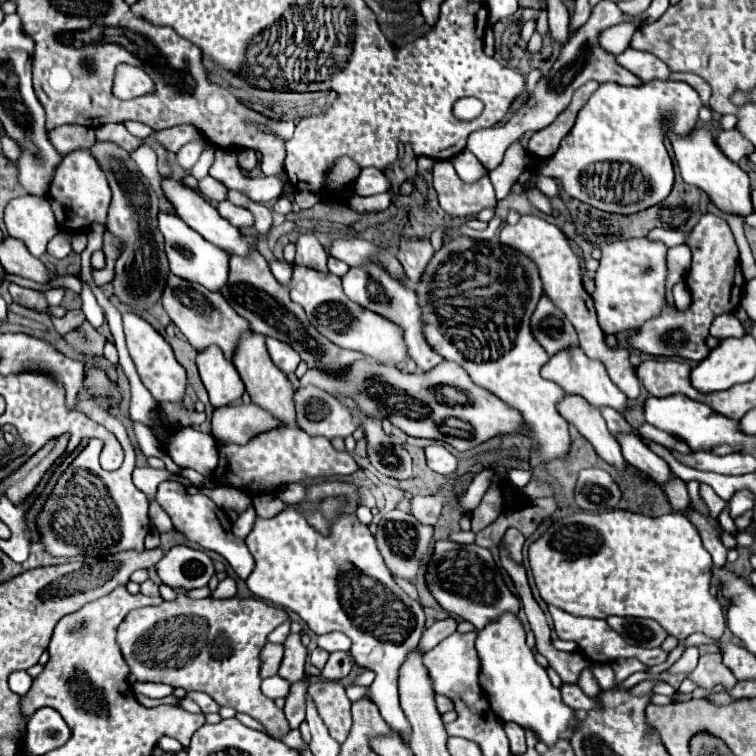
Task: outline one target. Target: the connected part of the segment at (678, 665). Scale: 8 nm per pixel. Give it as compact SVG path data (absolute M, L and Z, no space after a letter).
M687 647L685 653L681 655L681 659L675 661L665 673L681 673L681 675L689 675L689 673L697 667L697 659L699 659L699 649L697 649L697 647Z

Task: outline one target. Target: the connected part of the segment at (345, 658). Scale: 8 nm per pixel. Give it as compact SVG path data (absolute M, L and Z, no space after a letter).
M337 651L337 653L329 655L329 661L323 667L321 675L325 679L343 679L343 677L349 675L349 671L351 671L351 657L349 657L349 653Z

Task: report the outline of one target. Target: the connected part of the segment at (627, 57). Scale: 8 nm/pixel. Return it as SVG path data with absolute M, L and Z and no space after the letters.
M627 47L621 55L617 55L617 63L623 63L625 69L629 69L631 73L637 73L643 81L649 81L649 79L669 79L669 67L655 55L651 53L643 53L643 51L637 51L637 49L631 49Z

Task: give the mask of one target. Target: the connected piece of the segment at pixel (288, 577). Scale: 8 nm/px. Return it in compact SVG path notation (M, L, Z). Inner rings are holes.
M327 497L317 505L329 523L329 535L309 525L305 515L315 509L311 503L303 503L301 509L297 509L297 505L287 507L271 519L255 519L253 531L245 539L255 559L247 587L263 601L295 611L317 635L329 631L345 633L353 641L353 659L377 675L377 681L369 685L369 699L379 707L381 717L391 729L409 745L411 723L399 705L397 667L401 667L405 655L417 647L421 639L425 621L423 607L407 597L389 571L385 571L373 535L369 527L357 519L357 513L341 513L347 507L343 497Z

